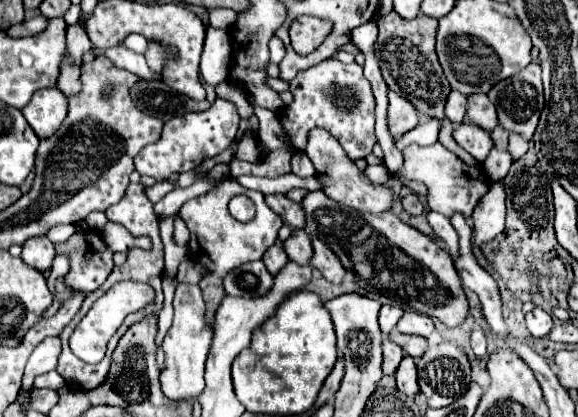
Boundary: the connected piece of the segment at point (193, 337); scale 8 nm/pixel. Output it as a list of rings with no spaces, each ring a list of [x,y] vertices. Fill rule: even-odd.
[[[179,284],[173,298],[173,308],[175,308],[173,326],[169,328],[163,340],[167,368],[161,372],[161,390],[171,400],[195,400],[199,392],[203,392],[205,388],[203,370],[213,340],[213,328],[205,322],[205,300],[201,288],[191,284]]]

